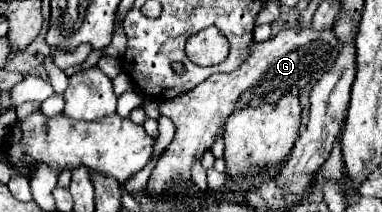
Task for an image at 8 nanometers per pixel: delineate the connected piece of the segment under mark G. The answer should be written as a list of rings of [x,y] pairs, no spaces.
[[[312,26],[298,30],[286,28],[266,42],[252,42],[250,56],[246,58],[246,62],[242,62],[242,66],[238,66],[238,70],[230,74],[212,74],[196,88],[176,98],[164,100],[160,104],[160,114],[172,118],[176,126],[176,134],[166,154],[158,160],[156,168],[152,170],[148,182],[150,192],[160,196],[164,190],[178,192],[174,190],[176,186],[192,186],[190,180],[192,158],[202,156],[202,152],[212,146],[216,134],[222,130],[224,120],[228,118],[230,112],[242,108],[248,102],[254,106],[258,102],[274,104],[288,92],[298,96],[302,88],[312,86],[314,82],[318,82],[318,78],[322,78],[322,74],[326,74],[326,70],[330,70],[334,58],[338,56],[332,54],[336,46],[338,42],[334,38],[334,26],[326,30],[314,30]]]

